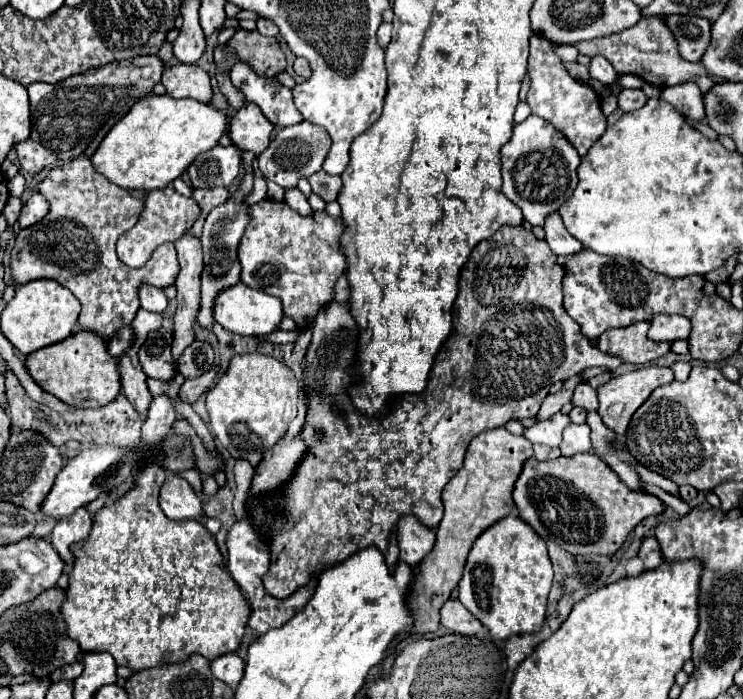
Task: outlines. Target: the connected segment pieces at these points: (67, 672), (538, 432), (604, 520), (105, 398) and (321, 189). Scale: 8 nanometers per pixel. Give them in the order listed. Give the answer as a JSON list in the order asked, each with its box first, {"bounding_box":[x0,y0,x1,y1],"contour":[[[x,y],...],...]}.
[{"bounding_box":[51,662,83,682],"contour":[[[73,662],[69,666],[63,666],[63,668],[55,670],[51,674],[51,680],[53,682],[57,682],[57,680],[75,680],[75,678],[81,676],[81,672],[83,672],[83,662]]]},{"bounding_box":[525,412,571,448],"contour":[[[563,412],[553,414],[549,420],[545,422],[537,422],[535,426],[525,430],[525,438],[533,444],[545,444],[551,448],[557,448],[561,444],[561,434],[563,430],[571,424],[571,418]]]},{"bounding_box":[513,452,665,556],"contour":[[[593,452],[573,458],[555,458],[539,462],[529,458],[515,482],[513,500],[521,518],[545,540],[555,540],[571,554],[613,556],[633,528],[649,518],[663,514],[665,504],[643,490],[629,490],[625,482]]]},{"bounding_box":[25,330,121,408],"contour":[[[81,330],[45,350],[37,350],[37,354],[29,354],[29,358],[25,358],[25,368],[45,392],[75,408],[101,408],[121,392],[117,362],[107,354],[103,338],[89,330]]]},{"bounding_box":[309,170,341,202],"contour":[[[319,170],[309,178],[309,184],[317,196],[321,196],[325,202],[335,202],[341,192],[341,176],[331,176],[325,170]]]}]

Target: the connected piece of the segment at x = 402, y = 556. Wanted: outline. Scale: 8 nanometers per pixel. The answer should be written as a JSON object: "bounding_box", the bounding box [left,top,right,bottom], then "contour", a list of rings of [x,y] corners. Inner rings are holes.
{"bounding_box":[397,514,435,566],"contour":[[[413,514],[401,518],[397,522],[397,544],[399,544],[399,560],[409,562],[409,566],[417,566],[433,548],[435,532],[429,526],[421,526]]]}

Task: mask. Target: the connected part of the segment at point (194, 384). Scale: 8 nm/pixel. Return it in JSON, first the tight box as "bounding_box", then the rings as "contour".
{"bounding_box":[179,370,217,404],"contour":[[[209,370],[209,372],[201,374],[195,380],[185,380],[185,384],[179,390],[179,398],[185,400],[185,402],[189,402],[189,404],[193,404],[203,392],[207,392],[211,388],[211,384],[215,382],[215,378],[217,378],[217,372]]]}

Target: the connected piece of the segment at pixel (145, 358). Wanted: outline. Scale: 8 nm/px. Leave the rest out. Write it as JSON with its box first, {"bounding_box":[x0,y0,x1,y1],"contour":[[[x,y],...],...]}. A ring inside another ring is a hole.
{"bounding_box":[139,328,175,382],"contour":[[[163,328],[149,332],[149,338],[141,344],[139,362],[149,378],[169,382],[175,376],[171,344],[173,344],[173,336]]]}

